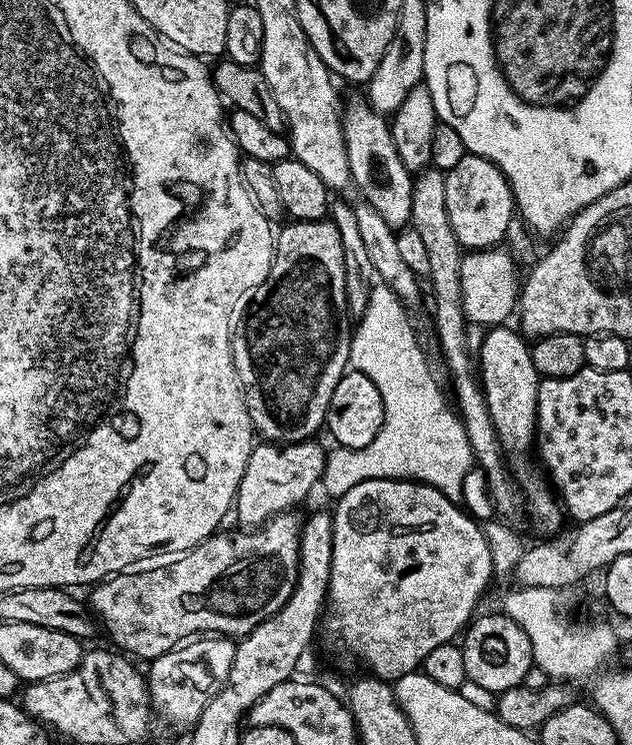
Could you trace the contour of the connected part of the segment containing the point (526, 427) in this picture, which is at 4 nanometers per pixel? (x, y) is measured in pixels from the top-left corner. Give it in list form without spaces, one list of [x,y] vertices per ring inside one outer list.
[[[492,326],[487,329],[478,352],[478,379],[484,389],[490,418],[494,418],[496,433],[509,457],[532,452],[536,438],[536,407],[538,386],[542,377],[536,373],[529,341],[515,327]]]

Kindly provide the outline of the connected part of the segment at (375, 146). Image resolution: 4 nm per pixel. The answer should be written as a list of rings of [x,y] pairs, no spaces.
[[[366,102],[352,104],[343,109],[344,137],[346,156],[350,158],[352,184],[361,192],[363,203],[373,210],[392,229],[400,230],[412,218],[412,181],[413,175],[402,166],[398,150],[394,150],[392,125],[381,113],[373,110]]]

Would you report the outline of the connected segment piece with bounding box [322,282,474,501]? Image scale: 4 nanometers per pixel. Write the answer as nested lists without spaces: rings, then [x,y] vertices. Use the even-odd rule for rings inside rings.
[[[383,282],[372,285],[370,302],[366,302],[366,310],[358,318],[352,333],[352,345],[348,355],[349,365],[355,371],[366,374],[374,386],[378,386],[378,394],[382,394],[384,403],[384,421],[382,430],[365,448],[333,447],[324,458],[324,475],[322,489],[331,498],[339,498],[347,494],[354,486],[367,480],[416,480],[420,484],[434,486],[446,498],[460,500],[462,482],[466,474],[474,467],[470,442],[466,438],[466,430],[462,426],[459,415],[450,407],[449,397],[440,389],[436,376],[432,373],[432,364],[416,337],[416,328],[408,317],[409,309]]]

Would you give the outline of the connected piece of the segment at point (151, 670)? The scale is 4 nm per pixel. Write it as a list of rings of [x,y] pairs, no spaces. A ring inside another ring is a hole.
[[[219,634],[211,638],[192,638],[187,642],[172,648],[156,660],[151,661],[146,668],[146,683],[148,696],[152,700],[152,710],[157,721],[173,724],[176,728],[191,729],[198,722],[202,710],[213,698],[221,692],[230,674],[230,666],[234,662],[236,644],[229,637]]]

